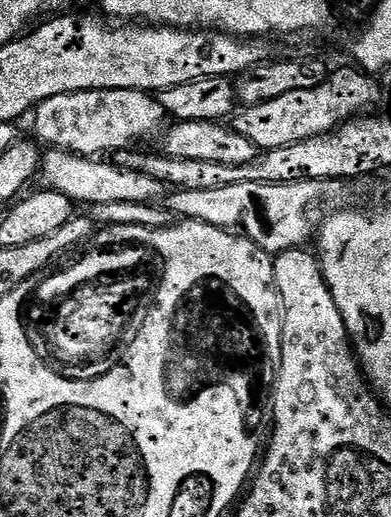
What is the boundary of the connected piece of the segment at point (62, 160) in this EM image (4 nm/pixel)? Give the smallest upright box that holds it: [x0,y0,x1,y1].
[40,149,166,204]

